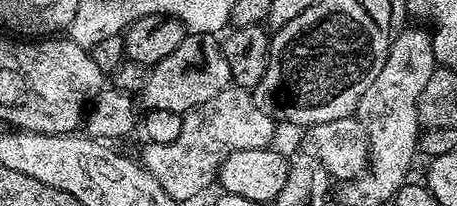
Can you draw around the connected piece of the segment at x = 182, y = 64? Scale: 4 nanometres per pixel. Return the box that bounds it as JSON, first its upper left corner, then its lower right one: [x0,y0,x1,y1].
[141,34,232,115]

